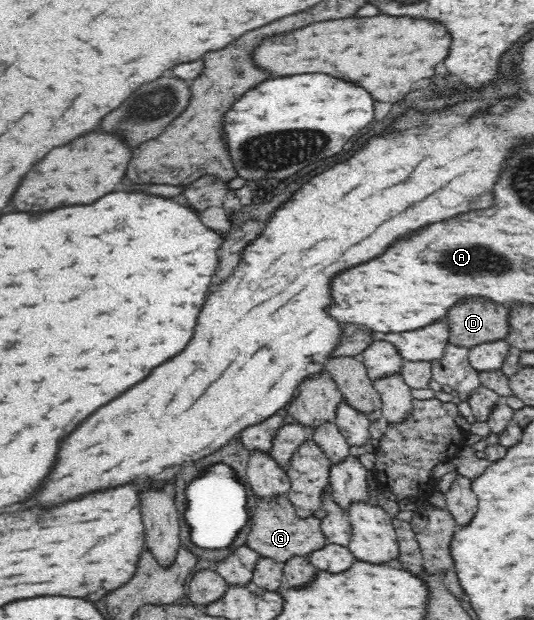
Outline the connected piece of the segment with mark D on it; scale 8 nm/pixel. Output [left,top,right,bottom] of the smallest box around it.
[445,301,510,351]

